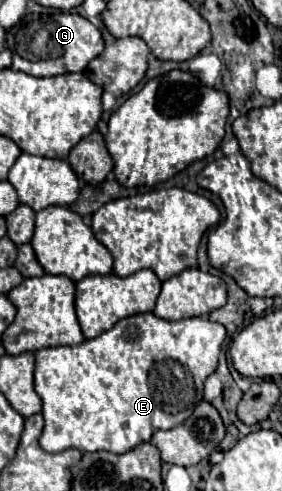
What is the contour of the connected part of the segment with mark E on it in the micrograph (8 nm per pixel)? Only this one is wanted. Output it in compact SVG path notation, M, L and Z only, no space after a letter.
M146 312L128 316L120 320L112 330L100 334L98 338L84 340L74 348L56 346L38 350L34 388L42 398L42 416L46 422L40 436L42 450L50 454L64 452L68 448L76 448L80 452L106 450L112 454L126 454L138 444L150 442L154 430L176 428L202 402L202 384L206 376L210 376L218 366L224 338L226 328L208 318L186 318L170 322L156 318L152 312Z

